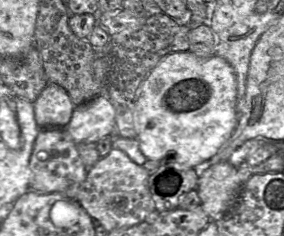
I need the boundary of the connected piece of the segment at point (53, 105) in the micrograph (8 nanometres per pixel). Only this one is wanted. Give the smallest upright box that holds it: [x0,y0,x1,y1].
[33,83,75,128]

